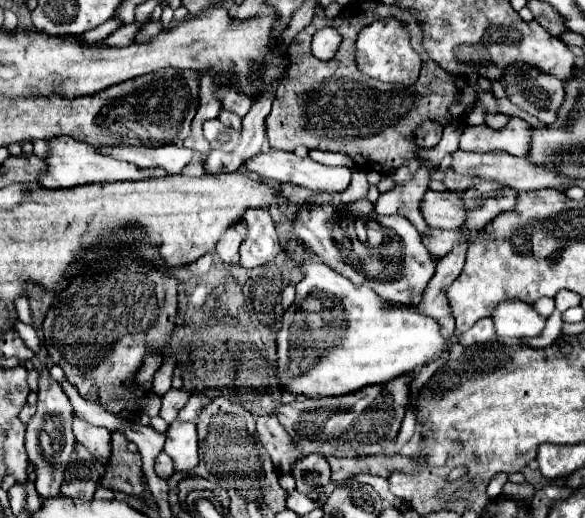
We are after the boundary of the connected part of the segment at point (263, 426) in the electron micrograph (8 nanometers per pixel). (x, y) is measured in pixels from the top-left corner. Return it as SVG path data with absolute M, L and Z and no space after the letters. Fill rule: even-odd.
M263 415L257 417L257 435L261 445L271 455L271 461L279 473L287 473L291 469L291 461L297 455L297 445L287 437L277 417Z

